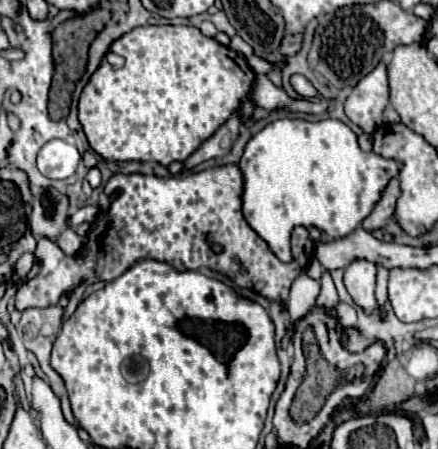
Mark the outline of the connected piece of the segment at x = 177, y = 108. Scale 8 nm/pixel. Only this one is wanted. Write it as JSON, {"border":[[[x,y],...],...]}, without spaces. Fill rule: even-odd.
{"border":[[[140,26],[124,34],[110,48],[118,52],[126,62],[122,68],[114,68],[104,62],[98,72],[84,86],[78,116],[88,138],[90,148],[107,161],[128,162],[156,160],[164,166],[186,160],[206,138],[210,138],[226,118],[242,108],[244,118],[250,116],[250,90],[252,74],[244,56],[218,44],[214,38],[206,38],[196,26]]]}

